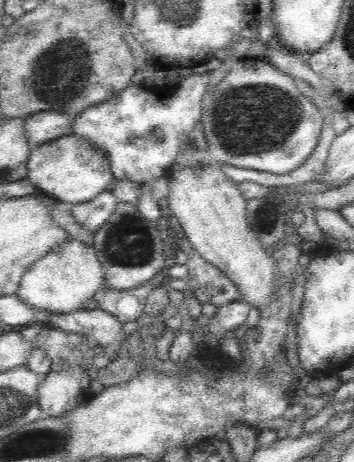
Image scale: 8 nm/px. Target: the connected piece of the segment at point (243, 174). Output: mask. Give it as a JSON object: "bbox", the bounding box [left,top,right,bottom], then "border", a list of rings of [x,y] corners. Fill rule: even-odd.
{"bbox":[223,131,336,194],"border":[[[322,131],[319,141],[310,155],[299,168],[290,173],[277,174],[255,171],[255,169],[240,169],[223,165],[224,171],[238,184],[253,182],[260,186],[287,187],[295,189],[297,194],[323,193],[329,189],[329,185],[323,182],[325,179],[325,161],[328,157],[328,149],[336,135],[332,131]]]}

